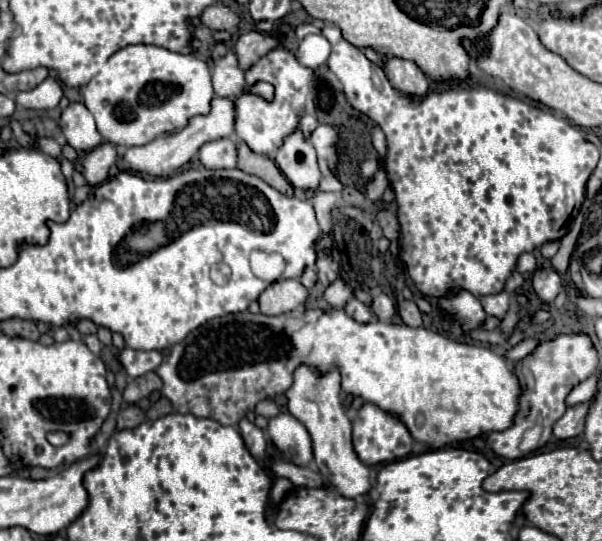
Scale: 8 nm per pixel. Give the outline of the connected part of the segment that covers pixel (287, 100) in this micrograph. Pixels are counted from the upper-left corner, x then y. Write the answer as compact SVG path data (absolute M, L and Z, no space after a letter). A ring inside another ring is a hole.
M285 48L271 50L261 60L257 60L257 64L247 68L245 70L247 86L233 100L233 104L237 108L237 120L235 120L237 138L241 142L245 142L257 154L275 156L277 148L281 148L285 136L289 136L289 132L295 132L299 128L299 120L305 112L307 96L311 92L313 76L315 76L315 72L301 66L297 62L295 54L291 50L285 50ZM261 80L273 84L273 88L275 88L273 100L261 100L261 96L253 96L253 92L249 92L253 82L261 82Z

